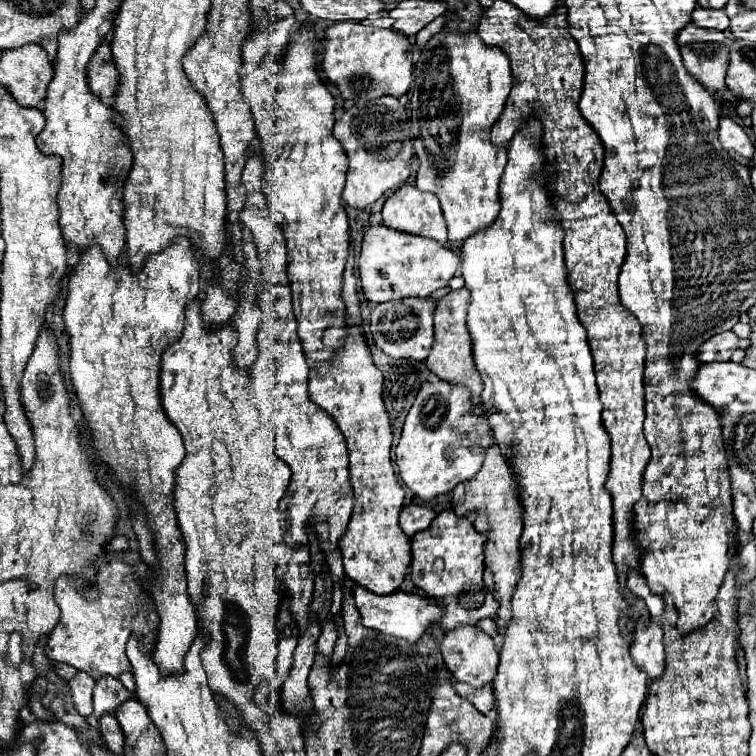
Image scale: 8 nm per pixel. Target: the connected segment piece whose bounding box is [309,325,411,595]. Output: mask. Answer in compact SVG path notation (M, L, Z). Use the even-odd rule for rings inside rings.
M347 325L345 329L349 335L345 339L345 347L335 353L335 359L331 363L311 367L309 395L317 407L331 415L339 431L345 435L349 451L355 505L349 525L339 539L345 575L353 583L377 595L391 595L399 591L411 563L411 539L397 525L405 493L391 463L393 435L389 415L385 411L384 377L371 359L369 345L363 335L359 335L361 327Z

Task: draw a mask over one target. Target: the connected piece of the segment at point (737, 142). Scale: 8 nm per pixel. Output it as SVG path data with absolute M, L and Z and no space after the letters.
M727 115L719 121L719 141L731 159L735 159L741 165L749 165L755 153L755 145L751 143L743 127Z

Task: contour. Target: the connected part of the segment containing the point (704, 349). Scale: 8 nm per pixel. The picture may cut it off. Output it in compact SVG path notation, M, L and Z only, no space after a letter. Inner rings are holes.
M725 331L719 335L713 335L697 349L699 361L729 361L731 353L737 349L739 337L733 331Z

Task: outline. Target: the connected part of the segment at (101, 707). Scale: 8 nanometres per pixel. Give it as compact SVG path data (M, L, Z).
M101 677L93 691L93 709L95 709L93 715L99 719L103 713L115 713L115 709L131 697L133 693L129 693L119 679Z

